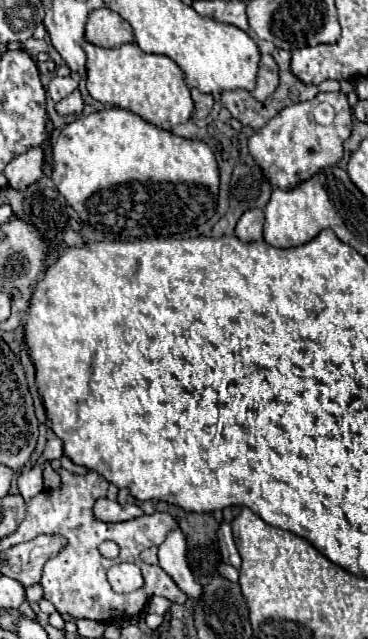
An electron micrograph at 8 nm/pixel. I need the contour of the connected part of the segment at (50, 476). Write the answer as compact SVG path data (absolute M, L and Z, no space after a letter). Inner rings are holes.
M50 464L44 468L44 486L46 490L56 489L61 485L60 476L50 468Z

